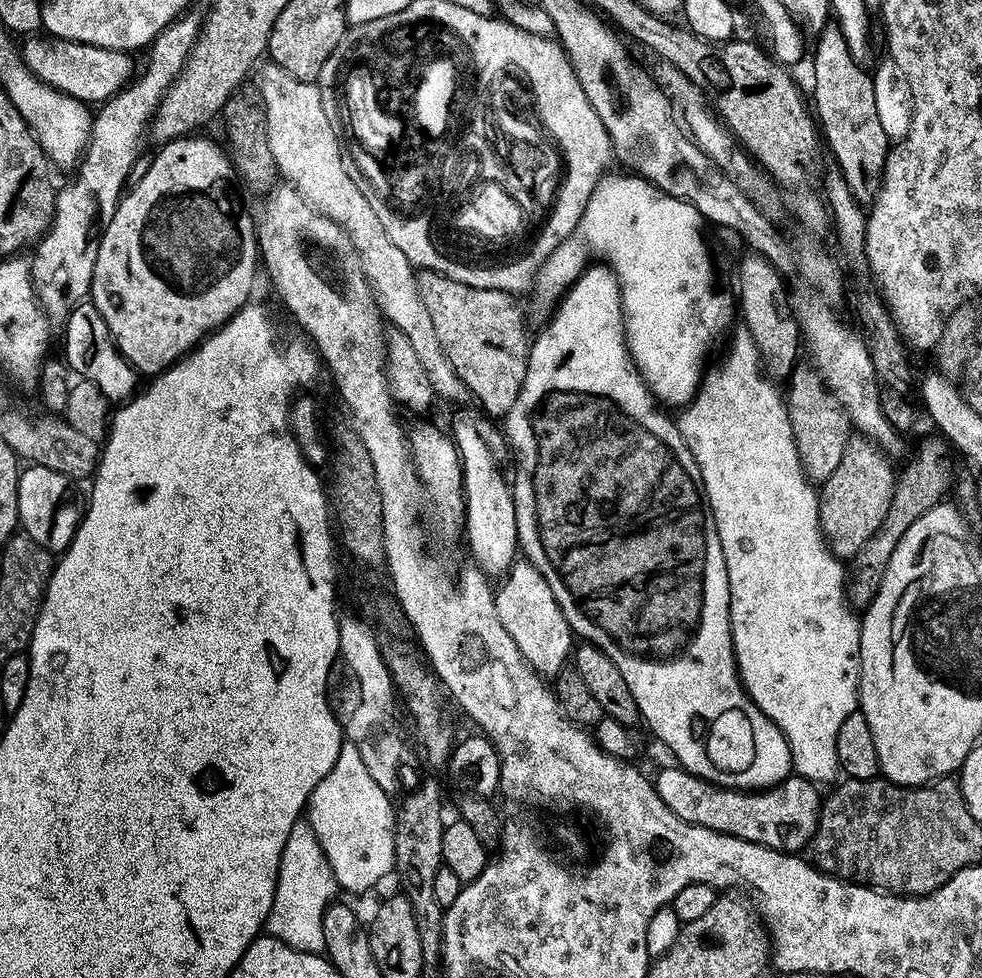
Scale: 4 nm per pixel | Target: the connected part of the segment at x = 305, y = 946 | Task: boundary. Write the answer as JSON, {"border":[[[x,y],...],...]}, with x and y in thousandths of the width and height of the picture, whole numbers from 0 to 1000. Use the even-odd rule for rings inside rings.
{"border":[[[302,840],[291,857],[291,865],[285,874],[283,902],[279,910],[279,926],[275,926],[272,956],[291,963],[304,973],[330,973],[328,939],[334,925],[343,919],[344,905],[336,881],[313,840]]]}

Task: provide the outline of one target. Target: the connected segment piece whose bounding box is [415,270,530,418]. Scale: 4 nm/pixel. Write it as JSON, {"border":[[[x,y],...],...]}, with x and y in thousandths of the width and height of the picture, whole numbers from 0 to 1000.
{"border":[[[428,276],[423,281],[430,309],[433,310],[435,320],[442,329],[446,350],[464,376],[465,382],[471,388],[476,398],[482,404],[485,403],[499,422],[509,427],[516,426],[517,420],[527,411],[538,377],[540,343],[538,344],[538,335],[534,332],[534,319],[529,311],[531,308],[518,299],[484,296],[483,292],[471,291],[470,288],[464,288],[445,278]]]}

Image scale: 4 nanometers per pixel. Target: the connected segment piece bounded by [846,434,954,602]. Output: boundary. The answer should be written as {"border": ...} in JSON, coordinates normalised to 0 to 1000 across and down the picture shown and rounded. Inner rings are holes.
{"border":[[[945,444],[936,452],[937,463],[934,464],[933,471],[915,480],[910,509],[906,509],[906,521],[902,521],[898,538],[894,538],[894,542],[890,542],[890,550],[886,550],[886,554],[882,554],[882,558],[878,558],[878,562],[867,570],[866,584],[862,589],[862,605],[865,610],[877,609],[880,616],[887,615],[894,599],[898,599],[902,579],[906,579],[906,571],[910,571],[910,562],[914,562],[914,554],[919,554],[923,542],[927,542],[927,538],[931,538],[931,534],[935,534],[943,521],[958,514],[966,506],[971,486],[971,473],[968,470],[971,462],[965,450],[957,444]]]}

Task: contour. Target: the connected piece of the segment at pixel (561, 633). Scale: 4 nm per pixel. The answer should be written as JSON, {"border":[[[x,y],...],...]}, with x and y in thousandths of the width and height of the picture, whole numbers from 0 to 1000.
{"border":[[[530,571],[522,576],[512,590],[510,601],[504,602],[505,623],[515,648],[523,652],[523,661],[536,673],[536,677],[545,687],[555,693],[569,691],[579,678],[580,668],[585,663],[585,647],[576,636],[560,599],[554,588],[537,571]]]}

